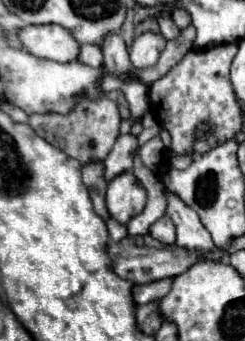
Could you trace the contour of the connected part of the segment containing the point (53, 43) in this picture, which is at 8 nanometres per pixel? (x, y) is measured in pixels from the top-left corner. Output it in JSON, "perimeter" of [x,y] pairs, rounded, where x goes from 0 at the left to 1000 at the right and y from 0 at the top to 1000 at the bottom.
{"perimeter":[[[114,73],[73,91],[73,114],[122,161],[237,185],[302,179],[327,150],[302,109],[245,73]]]}

